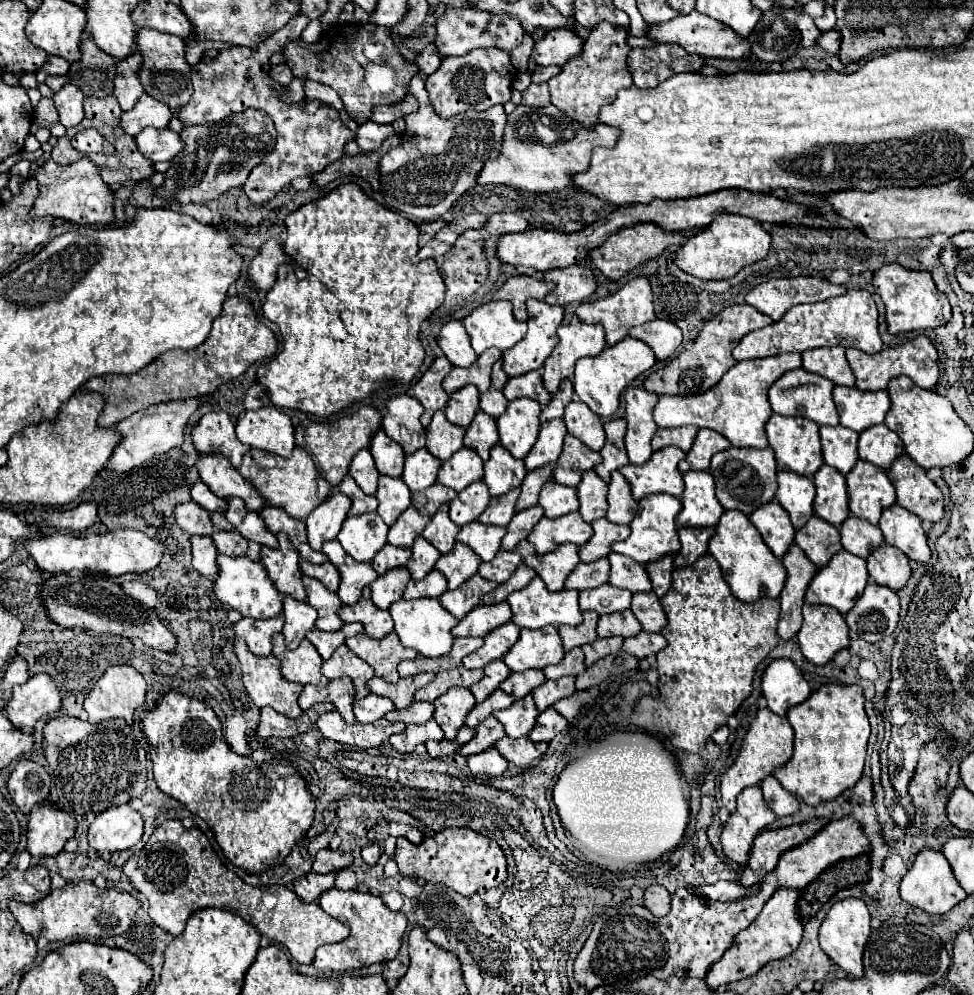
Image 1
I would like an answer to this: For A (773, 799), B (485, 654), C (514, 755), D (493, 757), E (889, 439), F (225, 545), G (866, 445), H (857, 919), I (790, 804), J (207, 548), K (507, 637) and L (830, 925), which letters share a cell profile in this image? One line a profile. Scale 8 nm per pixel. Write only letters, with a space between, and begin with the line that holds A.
A I
B K
C
D
E G
F
H L
J

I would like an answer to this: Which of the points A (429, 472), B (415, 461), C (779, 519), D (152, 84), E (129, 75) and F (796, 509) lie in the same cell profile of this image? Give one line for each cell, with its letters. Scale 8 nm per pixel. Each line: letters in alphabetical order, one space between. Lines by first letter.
A B
C
D
E
F

